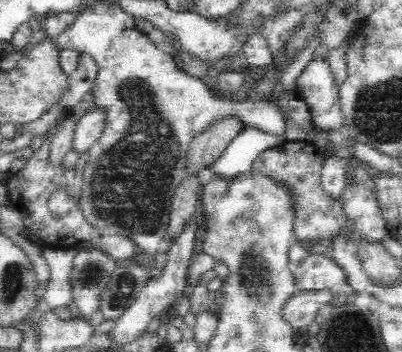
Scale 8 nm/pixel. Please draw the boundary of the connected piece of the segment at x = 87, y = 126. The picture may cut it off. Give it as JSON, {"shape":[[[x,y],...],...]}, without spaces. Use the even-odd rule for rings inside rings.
{"shape":[[[98,108],[75,120],[71,149],[80,155],[88,153],[91,145],[98,141],[104,127],[104,112]]]}

